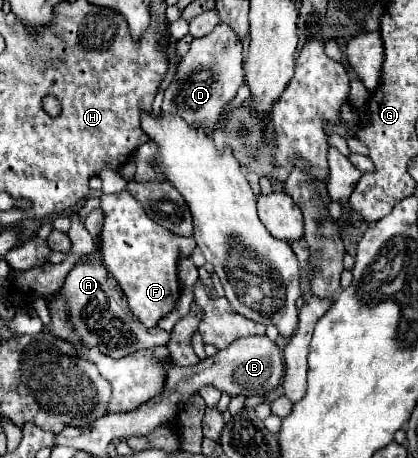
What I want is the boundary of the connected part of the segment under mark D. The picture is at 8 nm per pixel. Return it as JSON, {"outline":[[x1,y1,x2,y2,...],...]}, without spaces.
{"outline":[[219,23,213,33,197,37,191,43,189,53,181,59,175,79,165,89,163,115,179,115,193,127,203,127,207,133,215,127,225,105,237,95,237,89,243,85,243,55,239,37]]}

